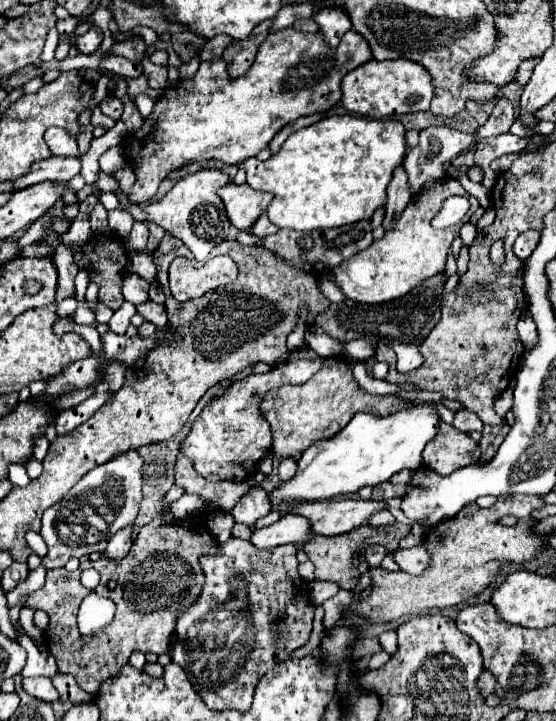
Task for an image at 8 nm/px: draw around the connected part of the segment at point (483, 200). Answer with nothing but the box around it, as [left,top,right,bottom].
[458,175,492,209]

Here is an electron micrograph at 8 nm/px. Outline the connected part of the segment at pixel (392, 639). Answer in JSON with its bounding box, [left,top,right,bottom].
[378,630,396,656]

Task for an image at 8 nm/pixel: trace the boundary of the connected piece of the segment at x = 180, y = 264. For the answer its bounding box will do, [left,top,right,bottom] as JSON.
[168,256,236,302]

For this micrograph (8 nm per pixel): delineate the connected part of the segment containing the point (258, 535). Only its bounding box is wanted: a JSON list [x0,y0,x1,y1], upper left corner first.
[250,514,310,548]

